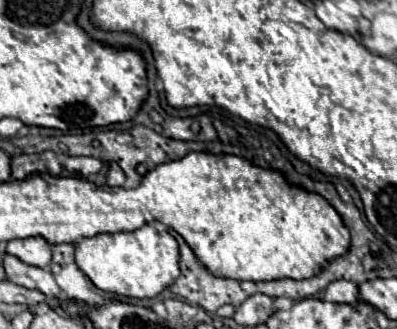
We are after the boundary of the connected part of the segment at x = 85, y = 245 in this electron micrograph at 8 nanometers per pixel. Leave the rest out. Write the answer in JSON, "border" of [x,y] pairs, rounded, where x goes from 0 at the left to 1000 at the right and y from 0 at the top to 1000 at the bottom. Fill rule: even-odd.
{"border":[[[378,681],[338,705],[242,711],[207,723],[191,742],[191,802],[262,888],[312,906],[388,906],[413,875],[428,875],[453,833],[453,760],[443,723],[423,699],[398,699]]]}

